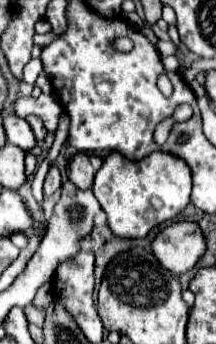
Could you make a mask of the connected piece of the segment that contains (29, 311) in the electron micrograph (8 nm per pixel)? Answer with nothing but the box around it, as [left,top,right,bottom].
[24,303,45,328]

